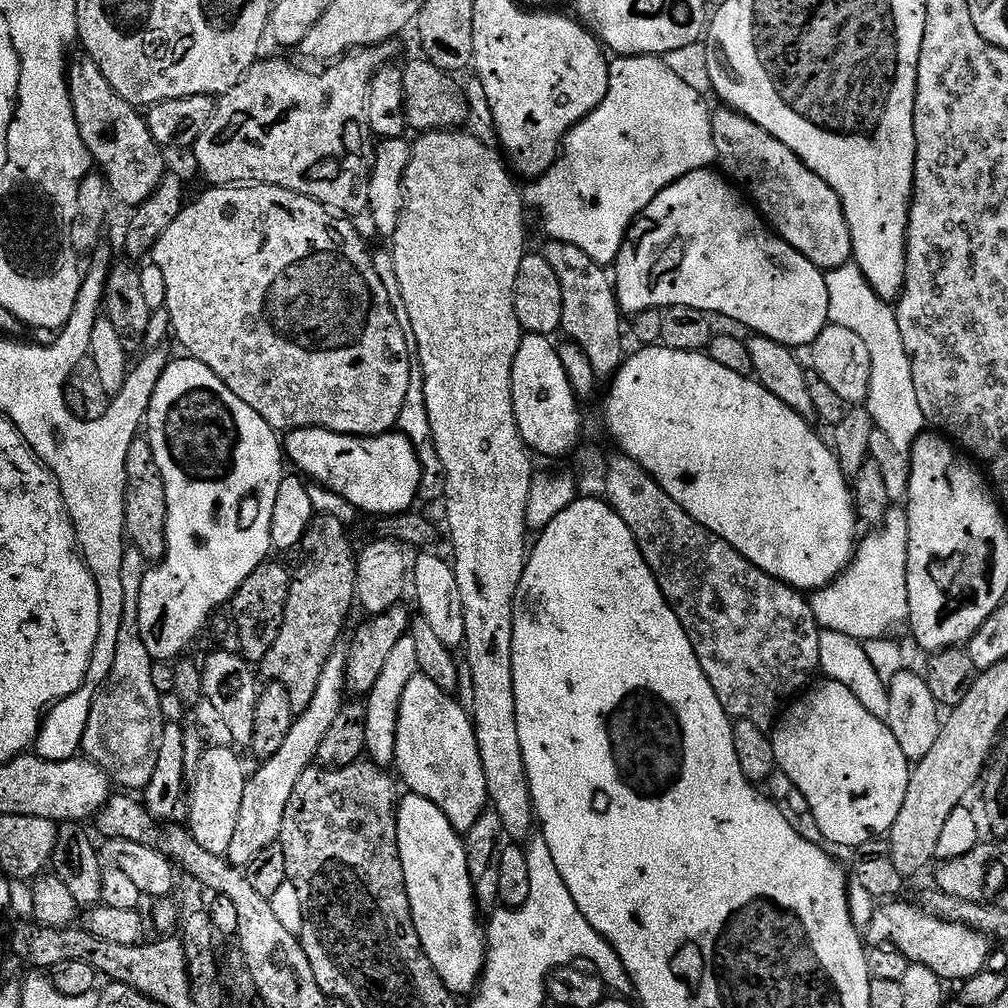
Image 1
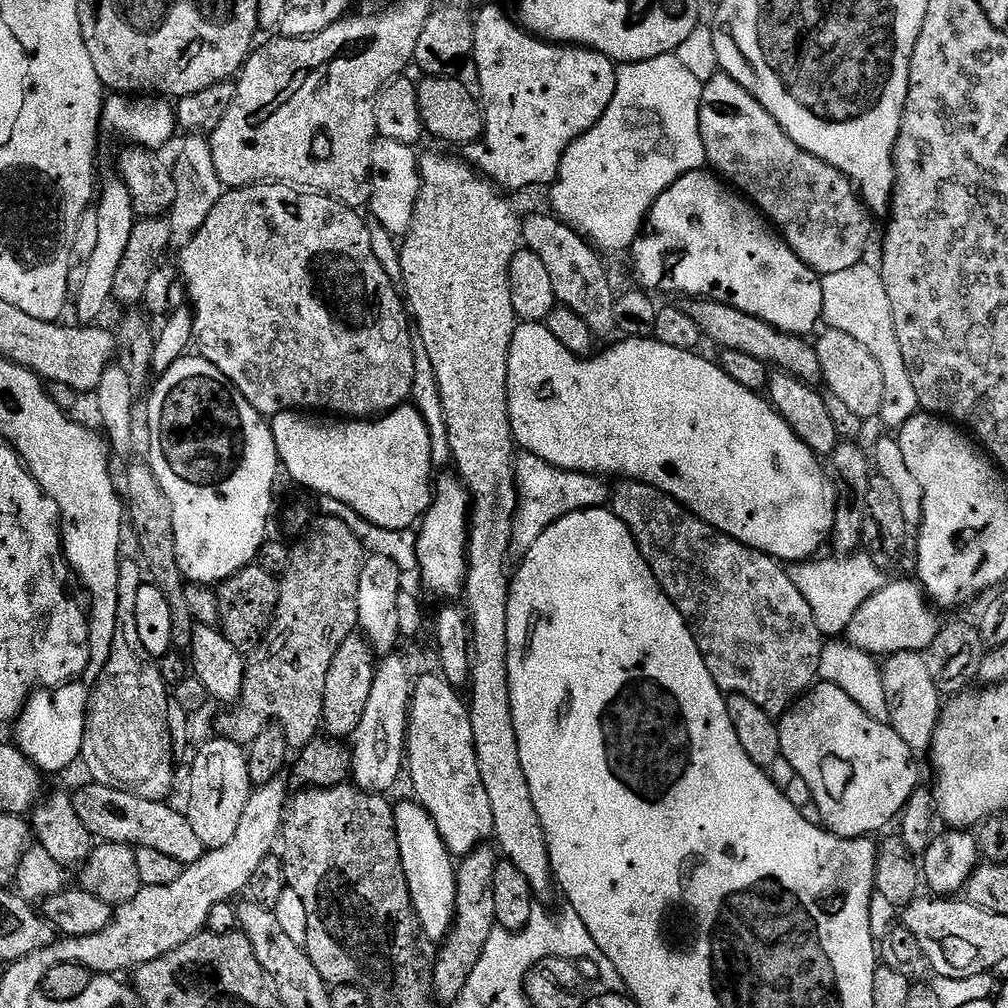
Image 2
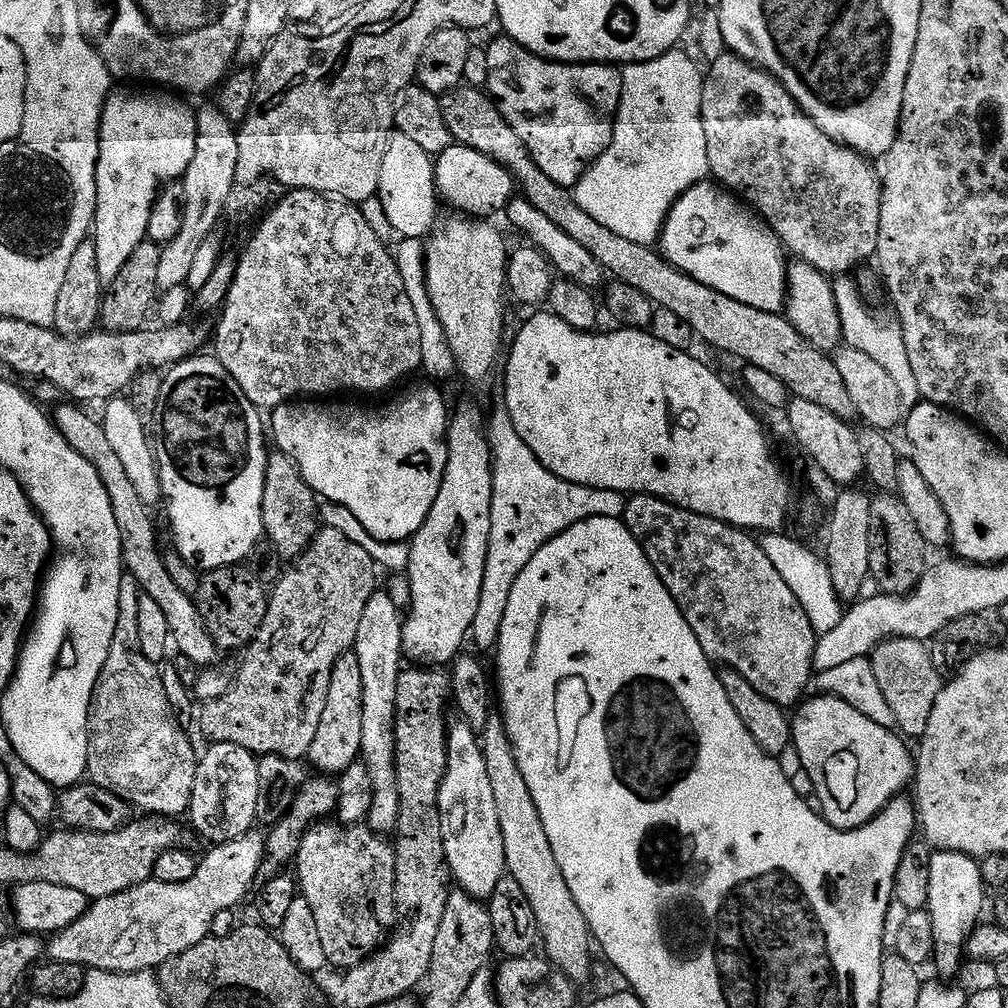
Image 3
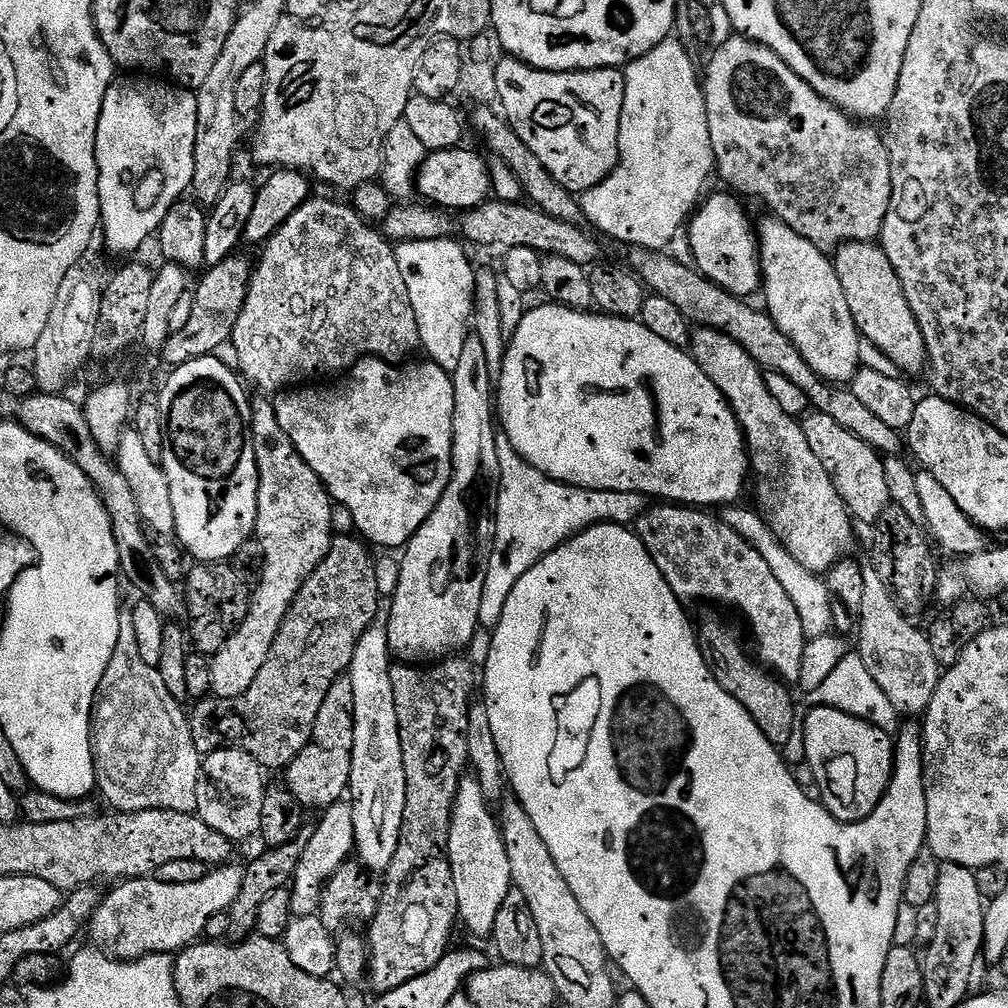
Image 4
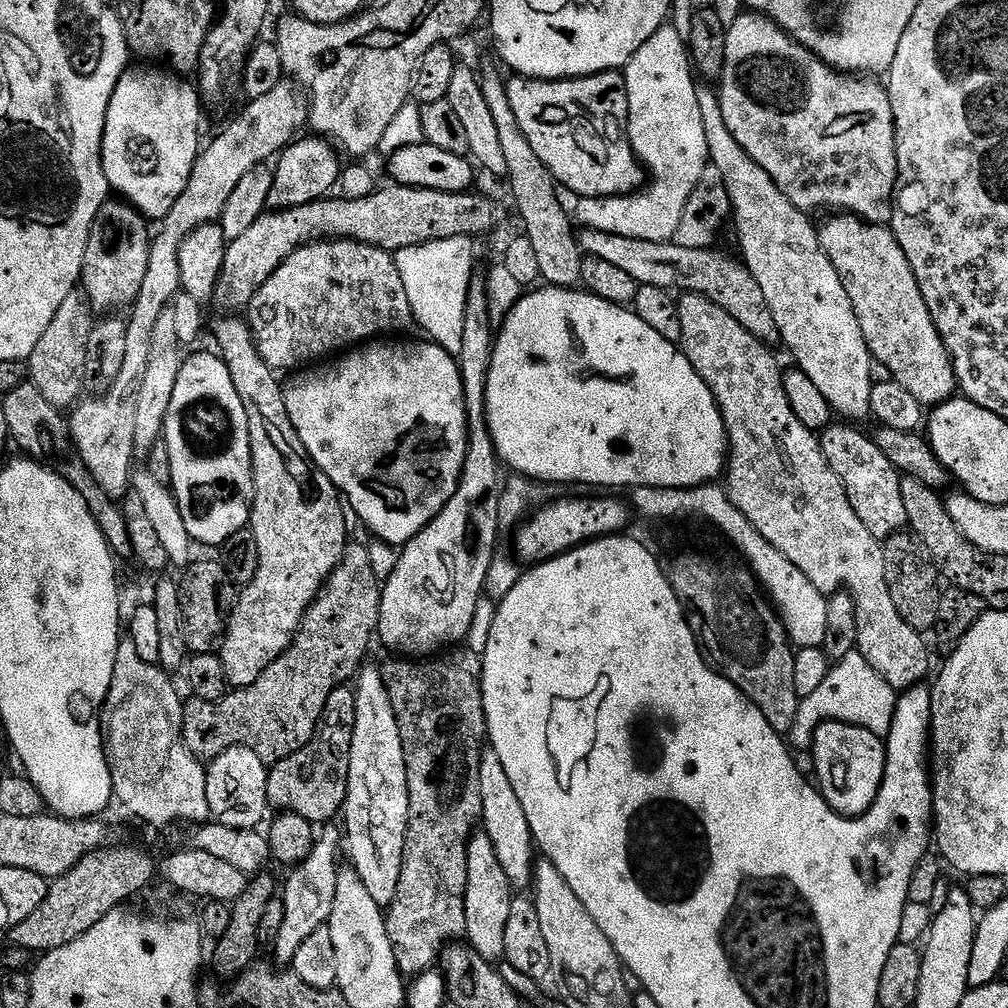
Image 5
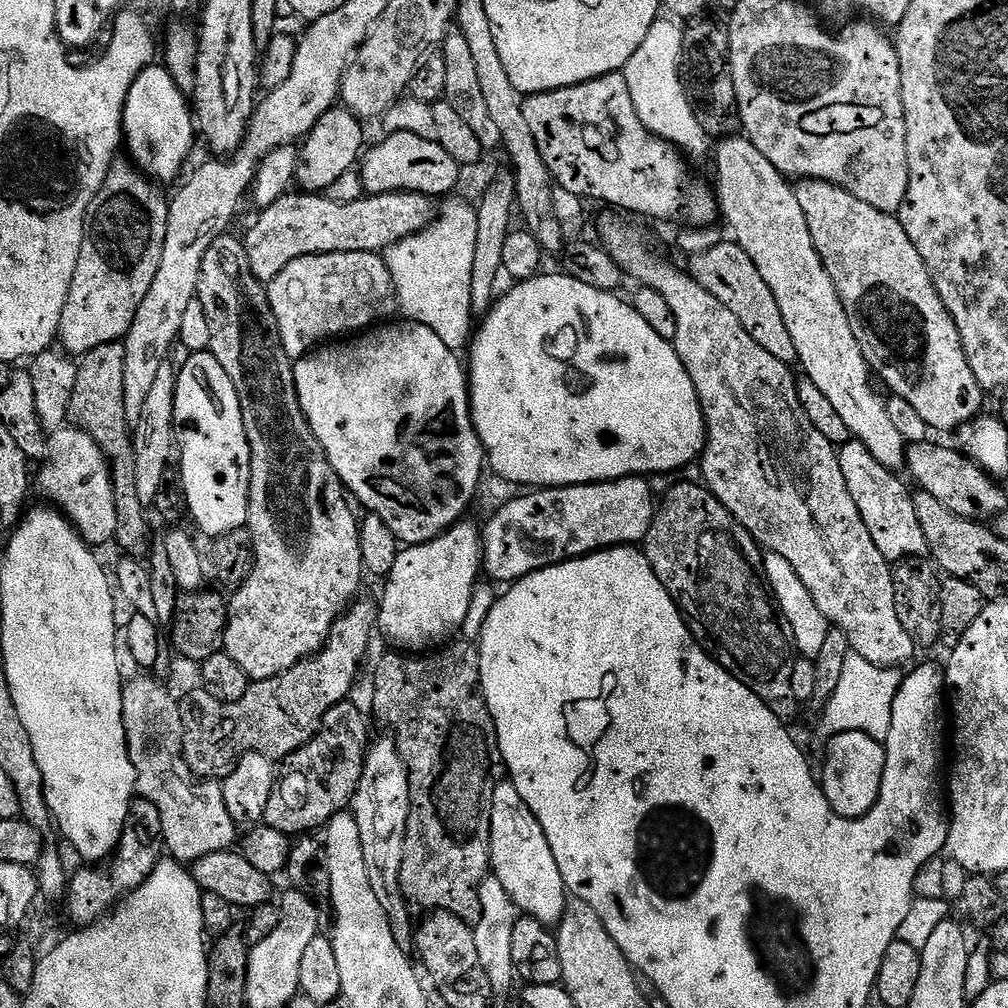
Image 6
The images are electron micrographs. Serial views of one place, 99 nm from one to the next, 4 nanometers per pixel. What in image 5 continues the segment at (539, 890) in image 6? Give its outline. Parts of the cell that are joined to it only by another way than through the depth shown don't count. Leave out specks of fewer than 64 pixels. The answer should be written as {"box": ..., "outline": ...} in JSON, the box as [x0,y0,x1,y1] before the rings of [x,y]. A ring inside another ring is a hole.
{"box":[480,746,534,890],"outline":[[[490,746],[485,747],[480,759],[482,774],[482,831],[490,838],[494,846],[494,854],[498,854],[498,862],[502,862],[502,870],[506,870],[506,878],[513,889],[524,890],[534,880],[534,839],[530,830],[530,822],[526,820],[526,810],[522,810],[522,802],[510,786],[510,778],[506,778],[506,766],[502,766],[502,758]]]}

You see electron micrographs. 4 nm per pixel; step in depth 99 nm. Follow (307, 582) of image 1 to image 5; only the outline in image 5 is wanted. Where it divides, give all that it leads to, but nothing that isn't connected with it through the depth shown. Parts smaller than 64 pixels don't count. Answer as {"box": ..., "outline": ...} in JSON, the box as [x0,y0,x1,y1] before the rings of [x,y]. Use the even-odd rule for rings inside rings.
{"box":[184,542,382,766],"outline":[[[356,542],[349,543],[347,550],[344,552],[344,557],[340,559],[340,564],[328,576],[328,581],[324,583],[323,588],[320,589],[320,594],[317,596],[314,603],[308,608],[308,613],[304,615],[303,622],[300,623],[300,628],[296,632],[296,636],[292,639],[292,645],[283,652],[277,660],[272,663],[259,678],[254,681],[250,686],[245,688],[237,688],[229,691],[224,699],[211,704],[205,700],[197,700],[195,698],[189,699],[184,706],[184,741],[186,746],[191,752],[196,755],[201,761],[211,762],[218,759],[226,750],[237,748],[238,746],[246,746],[253,748],[260,757],[264,760],[265,764],[271,766],[282,762],[286,758],[290,758],[298,750],[302,750],[309,744],[312,737],[316,734],[316,729],[320,726],[320,720],[324,716],[326,710],[326,702],[330,698],[330,694],[334,689],[347,685],[360,671],[362,665],[365,663],[364,655],[368,652],[368,647],[371,646],[372,640],[374,644],[374,637],[377,635],[380,626],[380,593],[382,591],[382,581],[374,576],[374,572],[370,568],[370,554],[367,547],[362,543]]]}

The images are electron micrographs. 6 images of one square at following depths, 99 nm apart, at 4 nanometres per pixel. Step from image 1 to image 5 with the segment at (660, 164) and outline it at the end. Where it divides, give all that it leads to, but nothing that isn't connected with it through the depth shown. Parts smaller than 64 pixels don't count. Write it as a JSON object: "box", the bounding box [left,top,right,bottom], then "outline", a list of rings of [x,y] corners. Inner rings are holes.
{"box":[574,22,731,249],"outline":[[[665,22],[664,25],[641,46],[638,50],[638,54],[634,54],[634,58],[630,58],[630,62],[622,70],[622,75],[626,82],[626,94],[628,95],[626,131],[628,133],[628,140],[632,144],[632,149],[636,151],[636,156],[646,169],[646,183],[642,190],[637,190],[627,196],[589,196],[587,198],[577,199],[575,201],[576,212],[574,208],[575,219],[585,228],[606,230],[606,234],[622,234],[622,238],[638,238],[639,240],[658,242],[659,244],[672,241],[674,244],[687,249],[713,247],[717,243],[716,240],[724,222],[726,224],[731,215],[731,204],[729,202],[729,194],[726,191],[726,182],[723,181],[722,170],[719,170],[718,166],[711,164],[708,159],[706,130],[702,127],[702,110],[698,106],[698,94],[696,93],[698,80],[694,75],[694,65],[688,50],[688,41],[682,38],[682,34],[678,34],[678,30],[671,22]]]}

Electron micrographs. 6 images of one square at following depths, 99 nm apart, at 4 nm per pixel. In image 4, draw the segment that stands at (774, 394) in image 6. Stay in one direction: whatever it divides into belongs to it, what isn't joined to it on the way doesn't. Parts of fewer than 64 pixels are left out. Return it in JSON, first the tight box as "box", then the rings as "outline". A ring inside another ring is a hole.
{"box":[690,327,942,717],"outline":[[[697,327],[692,333],[690,354],[702,366],[702,374],[718,386],[718,390],[726,398],[726,402],[732,407],[736,420],[740,423],[740,431],[744,434],[744,442],[748,449],[748,462],[751,475],[756,476],[756,501],[755,507],[770,530],[794,554],[797,562],[802,562],[806,570],[817,574],[826,574],[840,560],[849,555],[848,552],[856,544],[856,532],[854,521],[848,508],[842,502],[838,490],[834,490],[834,482],[830,482],[830,474],[822,467],[822,462],[814,458],[814,450],[810,450],[810,442],[806,442],[804,425],[797,417],[786,414],[782,406],[766,390],[764,381],[765,369],[761,368],[756,360],[734,338],[722,334],[713,328]],[[864,568],[864,585],[866,594],[862,594],[858,654],[862,662],[866,662],[866,670],[870,670],[874,682],[878,682],[878,686],[882,686],[886,693],[886,698],[890,698],[890,706],[894,706],[901,717],[923,717],[942,675],[941,666],[934,658],[934,650],[927,635],[921,629],[919,632],[912,625],[915,623],[898,610],[890,590],[882,586],[882,578],[878,578],[875,568]]]}

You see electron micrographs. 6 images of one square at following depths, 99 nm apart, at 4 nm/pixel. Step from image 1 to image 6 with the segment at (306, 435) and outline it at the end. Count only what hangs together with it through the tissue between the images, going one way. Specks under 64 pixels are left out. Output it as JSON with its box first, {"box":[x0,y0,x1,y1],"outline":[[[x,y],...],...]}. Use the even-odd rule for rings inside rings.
{"box":[292,319,486,546],"outline":[[[401,319],[400,324],[392,324],[396,322],[384,322],[379,326],[373,326],[363,334],[357,335],[355,338],[345,339],[343,342],[328,342],[323,346],[317,347],[315,350],[308,353],[307,356],[301,356],[292,365],[294,370],[294,382],[296,383],[296,393],[298,394],[298,402],[302,414],[306,418],[306,422],[310,426],[310,430],[314,434],[314,438],[319,442],[320,448],[324,451],[324,456],[330,462],[330,466],[338,474],[338,478],[343,482],[345,489],[354,497],[355,503],[366,508],[369,513],[376,515],[390,528],[399,543],[404,546],[411,546],[414,544],[424,544],[427,540],[433,540],[435,536],[440,536],[446,531],[447,528],[454,527],[455,524],[461,523],[464,511],[472,504],[472,499],[476,496],[476,491],[480,488],[480,467],[483,469],[486,464],[486,457],[484,455],[484,447],[476,433],[476,427],[472,421],[472,402],[470,399],[470,376],[464,368],[460,365],[461,357],[450,350],[450,346],[446,346],[446,342],[442,342],[442,338],[438,338],[438,334],[434,334],[434,330],[430,330],[430,326],[422,326],[415,324],[412,320]]]}

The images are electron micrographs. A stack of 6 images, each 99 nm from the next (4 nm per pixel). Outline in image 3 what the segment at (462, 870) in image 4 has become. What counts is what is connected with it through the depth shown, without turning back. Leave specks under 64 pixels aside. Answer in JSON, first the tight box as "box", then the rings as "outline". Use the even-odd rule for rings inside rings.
{"box":[438,722,506,902],"outline":[[[457,722],[447,729],[448,753],[445,772],[440,777],[438,814],[444,843],[444,859],[451,879],[475,900],[484,902],[494,894],[498,882],[506,875],[502,826],[498,826],[498,809],[494,789],[486,778],[486,760],[477,733],[468,724]]]}

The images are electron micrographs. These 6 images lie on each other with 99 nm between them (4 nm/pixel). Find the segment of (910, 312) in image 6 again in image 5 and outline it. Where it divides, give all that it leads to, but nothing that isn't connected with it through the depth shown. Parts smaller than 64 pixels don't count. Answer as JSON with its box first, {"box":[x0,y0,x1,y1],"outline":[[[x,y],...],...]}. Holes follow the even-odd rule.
{"box":[818,214,958,406],"outline":[[[847,214],[829,217],[818,228],[820,245],[826,258],[834,262],[846,294],[850,294],[850,306],[854,306],[873,361],[879,367],[881,364],[897,384],[906,386],[920,404],[935,406],[953,399],[958,389],[952,359],[938,334],[938,326],[934,326],[934,318],[930,318],[930,306],[926,306],[926,298],[918,290],[918,278],[914,278],[914,270],[906,262],[906,254],[902,254],[891,227],[865,224],[857,216]]]}

